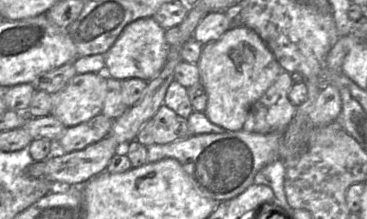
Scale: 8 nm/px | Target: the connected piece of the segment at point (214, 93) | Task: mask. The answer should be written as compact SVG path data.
M246 26L229 29L218 40L203 45L197 67L200 83L207 94L204 114L227 131L243 129L251 106L283 71L259 35Z

